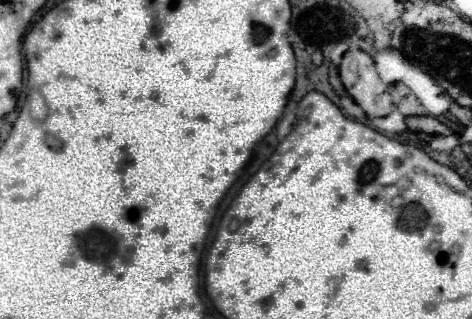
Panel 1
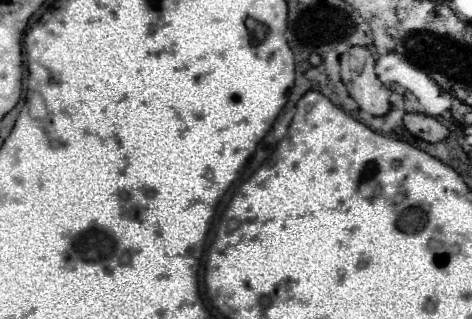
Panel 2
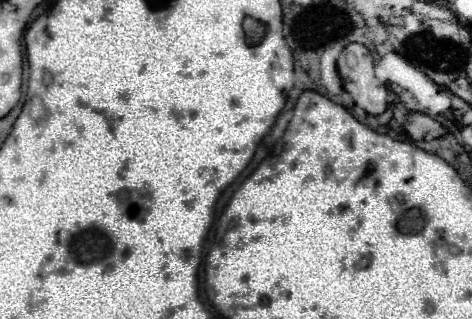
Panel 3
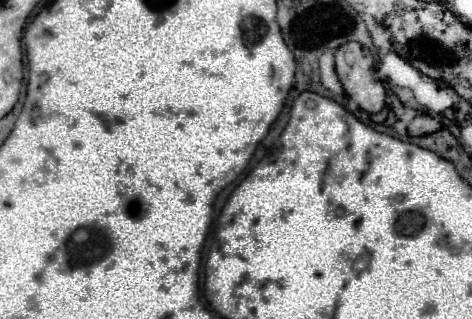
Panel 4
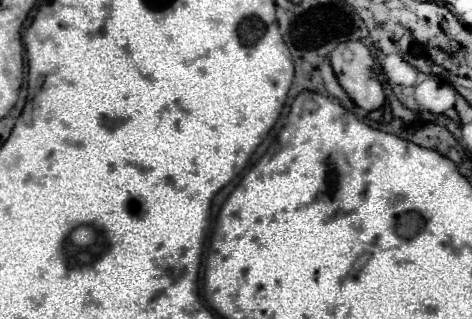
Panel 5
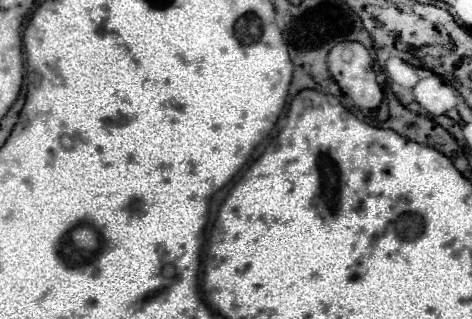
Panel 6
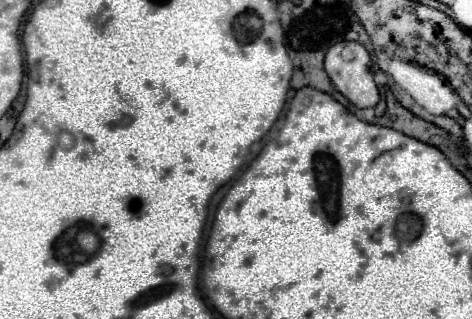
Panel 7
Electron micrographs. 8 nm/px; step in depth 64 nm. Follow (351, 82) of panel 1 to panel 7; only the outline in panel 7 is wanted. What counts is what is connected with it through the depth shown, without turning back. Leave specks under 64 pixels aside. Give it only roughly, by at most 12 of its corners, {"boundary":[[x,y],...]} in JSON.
{"boundary":[[334,44],[324,58],[332,84],[356,108],[380,100],[370,54]]}

